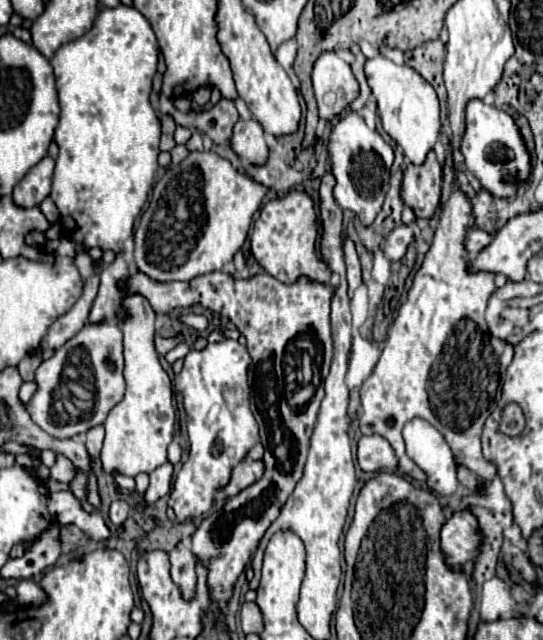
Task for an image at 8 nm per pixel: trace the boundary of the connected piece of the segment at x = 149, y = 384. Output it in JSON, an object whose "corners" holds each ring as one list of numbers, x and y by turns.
{"corners":[[141,295,125,297,125,309,129,317,121,323,125,335,125,397,111,409,105,419,105,443,101,449,101,463,105,473,121,473,135,477,139,473,155,471,167,463,167,447,175,435,175,407,173,407,173,385,165,369,161,367,153,335,155,335,155,313,149,301]]}

